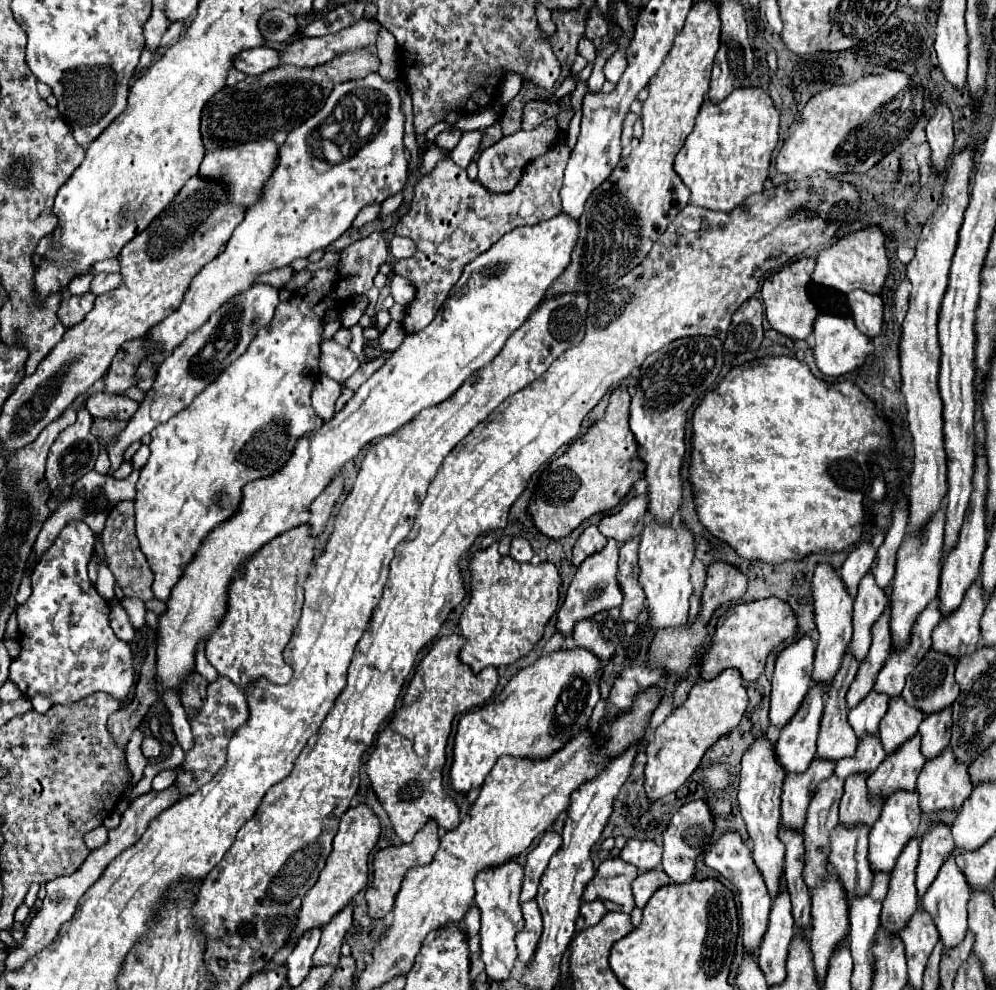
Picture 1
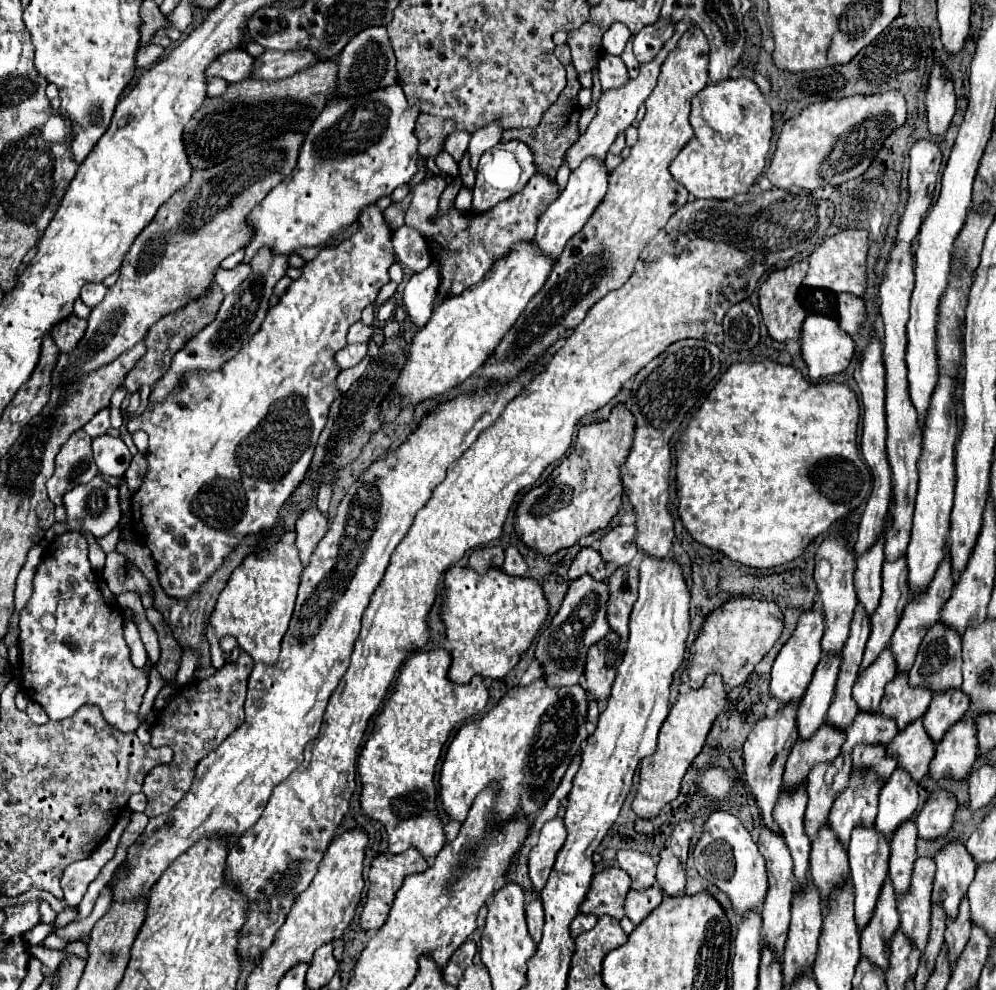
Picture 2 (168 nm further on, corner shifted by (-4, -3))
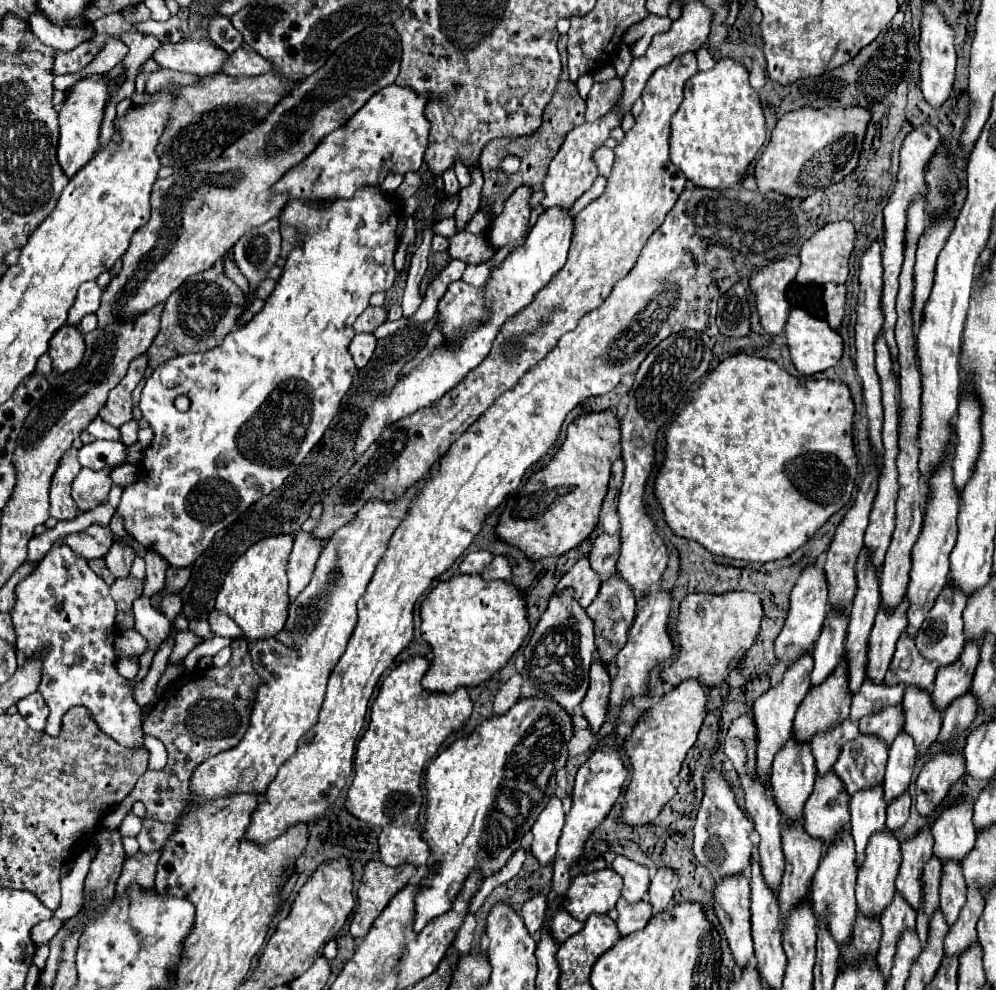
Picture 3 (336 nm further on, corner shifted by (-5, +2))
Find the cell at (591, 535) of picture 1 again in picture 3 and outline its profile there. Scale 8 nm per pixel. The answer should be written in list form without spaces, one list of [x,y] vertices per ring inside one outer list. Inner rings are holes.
[[[582,557],[576,561],[576,565],[558,581],[554,595],[562,593],[564,589],[574,591],[574,599],[580,603],[580,607],[588,607],[600,589],[600,577],[598,573],[592,573],[592,567],[588,565],[588,559]]]

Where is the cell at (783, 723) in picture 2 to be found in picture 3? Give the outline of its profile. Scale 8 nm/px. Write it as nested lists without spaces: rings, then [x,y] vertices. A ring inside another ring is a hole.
[[[804,653],[800,659],[796,659],[794,663],[788,665],[782,681],[776,687],[770,687],[764,695],[760,695],[754,701],[752,711],[754,711],[754,721],[756,721],[756,727],[758,727],[758,777],[764,783],[768,783],[768,769],[772,767],[774,755],[784,745],[784,741],[790,739],[790,735],[792,735],[794,713],[796,713],[800,701],[806,697],[806,693],[810,689],[812,665],[814,665],[814,659],[810,657],[810,653]]]

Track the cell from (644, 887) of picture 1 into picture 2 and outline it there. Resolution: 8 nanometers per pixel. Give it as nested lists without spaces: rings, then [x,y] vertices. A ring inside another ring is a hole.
[[[655,884],[647,890],[629,890],[627,894],[627,902],[625,902],[625,910],[627,916],[639,924],[653,908],[657,908],[663,900],[663,890]]]

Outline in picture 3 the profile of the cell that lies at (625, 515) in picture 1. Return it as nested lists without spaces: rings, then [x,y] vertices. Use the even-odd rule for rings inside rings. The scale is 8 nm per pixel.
[[[600,533],[594,539],[588,559],[590,559],[590,567],[600,575],[602,581],[606,581],[608,577],[612,577],[616,573],[618,551],[620,551],[620,535]]]

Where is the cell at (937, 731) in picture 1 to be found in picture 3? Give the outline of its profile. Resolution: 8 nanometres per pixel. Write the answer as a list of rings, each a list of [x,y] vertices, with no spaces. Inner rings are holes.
[[[966,641],[960,659],[952,665],[938,669],[932,687],[932,701],[940,711],[944,711],[950,705],[950,701],[964,695],[964,691],[970,689],[974,669],[978,665],[978,649],[980,645],[976,641]]]

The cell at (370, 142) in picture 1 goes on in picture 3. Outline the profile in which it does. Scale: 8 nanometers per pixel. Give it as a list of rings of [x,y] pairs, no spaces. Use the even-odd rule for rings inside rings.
[[[388,85],[380,93],[376,93],[354,117],[350,117],[348,125],[332,131],[328,137],[324,137],[318,147],[296,167],[292,167],[274,187],[274,193],[288,193],[290,199],[300,201],[322,201],[322,199],[350,199],[356,189],[372,183],[382,183],[388,173],[408,173],[418,171],[424,159],[424,151],[428,147],[428,133],[430,133],[430,121],[424,115],[426,103],[430,101],[428,95],[418,95],[410,87],[398,87]]]

